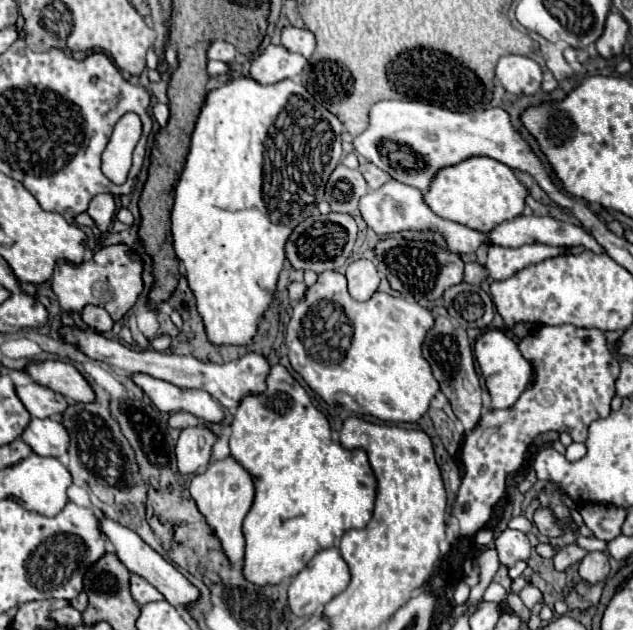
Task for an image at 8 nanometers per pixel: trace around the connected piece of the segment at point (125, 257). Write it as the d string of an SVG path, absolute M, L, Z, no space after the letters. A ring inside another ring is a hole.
M125 243L105 245L89 261L73 265L69 261L57 261L51 287L59 299L59 305L69 313L79 313L85 305L93 303L111 315L113 321L121 321L123 315L135 305L143 293L143 259L135 255Z

